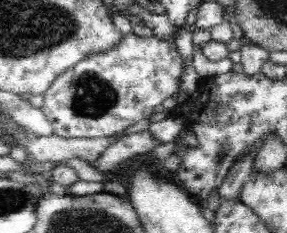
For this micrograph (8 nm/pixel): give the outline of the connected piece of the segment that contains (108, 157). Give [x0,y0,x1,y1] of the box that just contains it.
[91,132,158,171]

